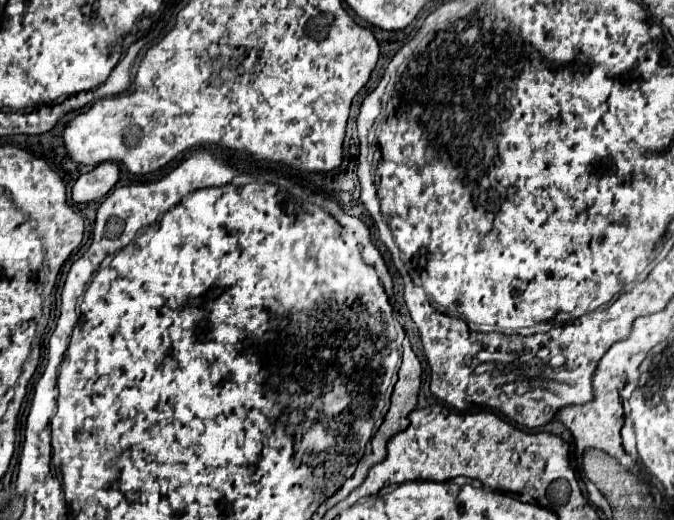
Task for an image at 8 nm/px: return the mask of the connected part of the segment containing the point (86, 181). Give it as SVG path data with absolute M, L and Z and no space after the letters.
M104 162L98 164L94 170L82 174L74 188L72 188L72 200L74 202L90 202L106 196L110 188L120 178L120 166L116 162Z

